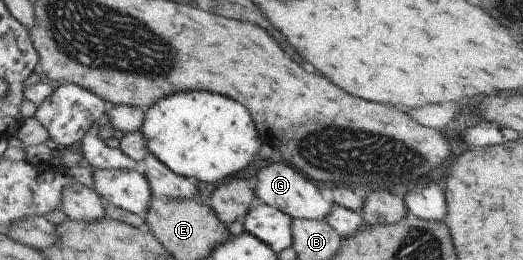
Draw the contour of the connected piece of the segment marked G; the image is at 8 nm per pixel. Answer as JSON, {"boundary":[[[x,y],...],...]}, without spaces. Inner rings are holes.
{"boundary":[[[270,163],[268,167],[259,169],[252,183],[255,186],[258,202],[278,207],[294,220],[307,218],[315,221],[328,221],[328,213],[332,210],[333,204],[329,194],[319,190],[315,182],[311,182],[291,164]]]}

